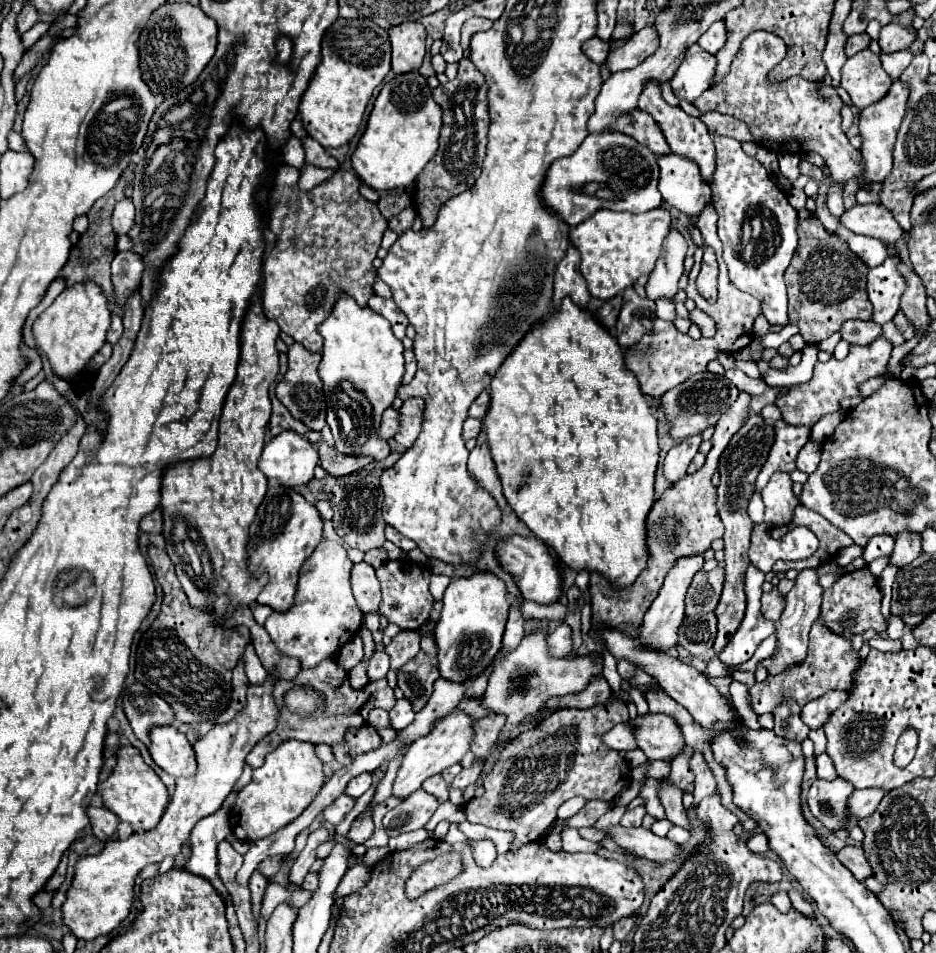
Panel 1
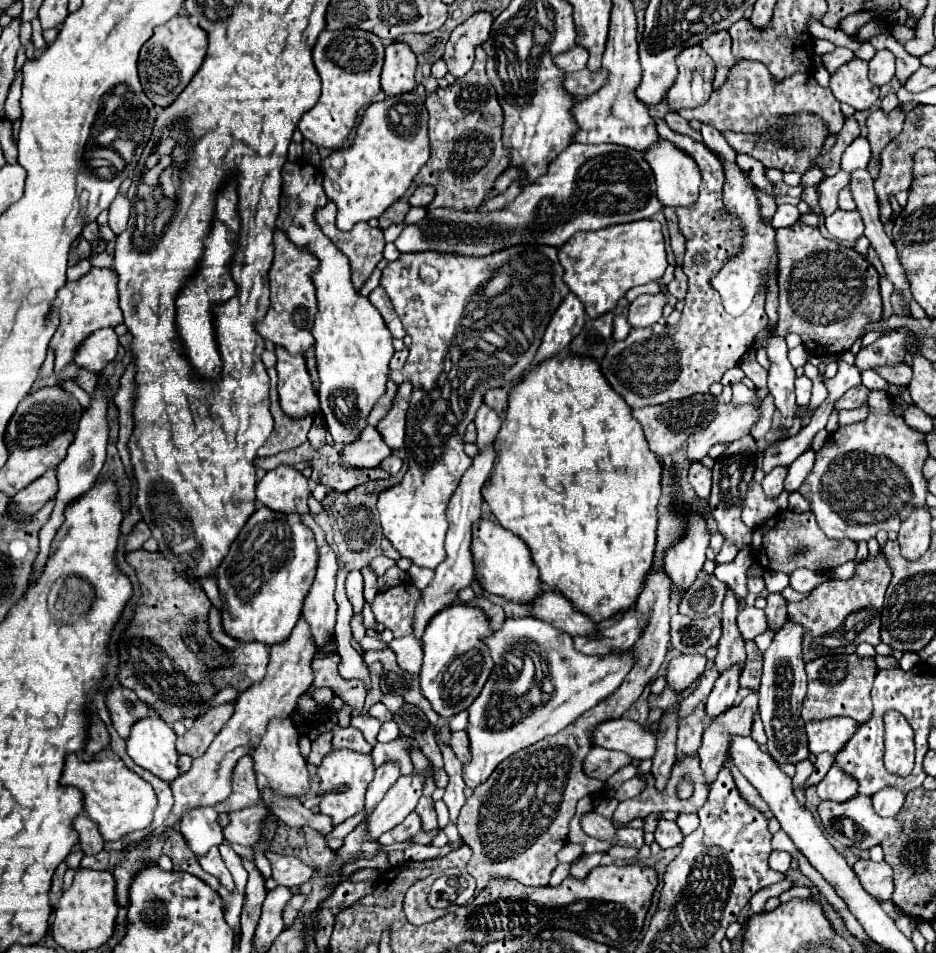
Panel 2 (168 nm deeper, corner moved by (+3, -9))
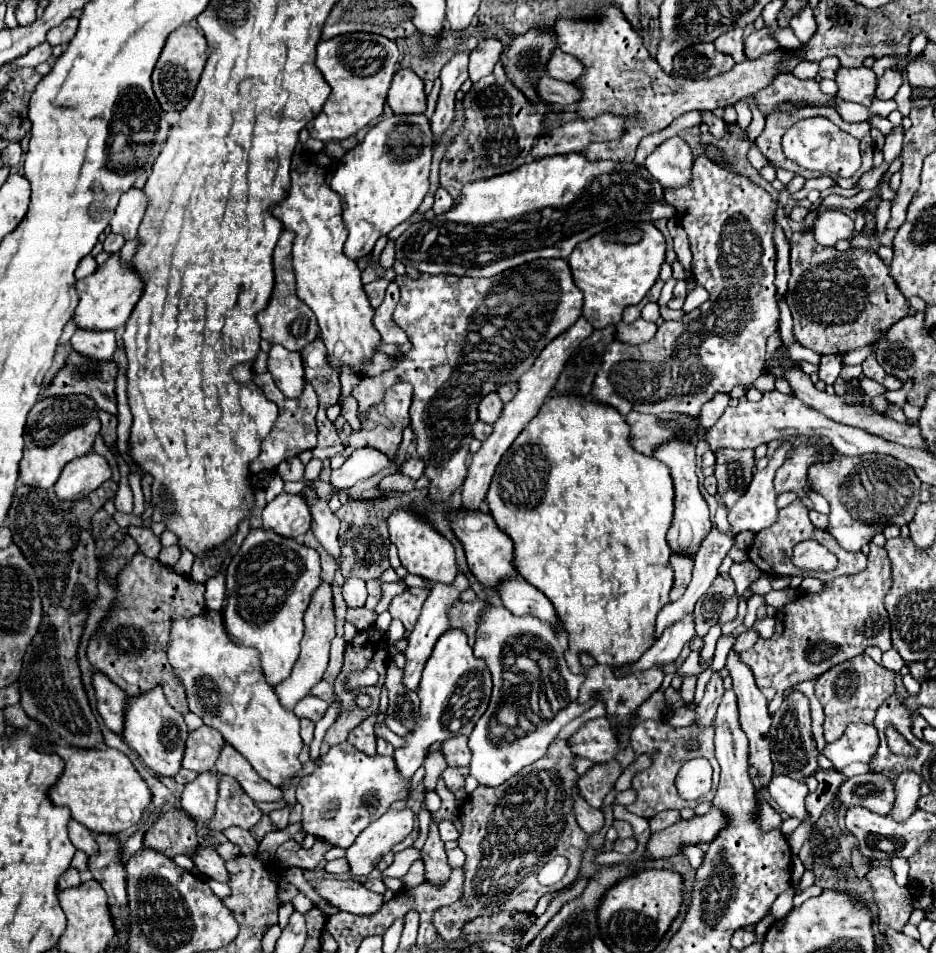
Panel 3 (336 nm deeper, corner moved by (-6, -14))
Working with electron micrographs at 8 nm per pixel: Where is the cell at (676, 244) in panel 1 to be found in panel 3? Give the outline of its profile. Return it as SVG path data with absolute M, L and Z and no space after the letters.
M636 319L634 323L626 325L626 323L618 323L616 325L616 339L624 341L624 343L644 343L644 341L650 341L658 331L658 325L652 323L652 321L646 321L646 319Z

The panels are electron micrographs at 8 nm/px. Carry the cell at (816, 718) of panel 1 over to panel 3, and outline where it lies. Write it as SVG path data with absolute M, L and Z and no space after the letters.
M850 723L840 739L826 743L822 753L832 761L834 769L844 769L854 761L868 763L876 753L876 747L878 747L878 733L874 725Z

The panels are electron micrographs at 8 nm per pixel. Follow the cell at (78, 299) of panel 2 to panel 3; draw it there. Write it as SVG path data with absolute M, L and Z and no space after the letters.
M112 253L112 257L96 269L96 273L76 281L76 293L80 297L80 303L74 313L74 323L78 329L84 331L122 329L130 319L136 301L142 295L142 279L132 271L130 265L122 265L118 255Z

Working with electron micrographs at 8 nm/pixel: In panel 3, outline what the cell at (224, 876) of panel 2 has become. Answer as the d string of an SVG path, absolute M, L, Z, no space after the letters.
M198 847L196 855L194 855L194 865L198 867L200 873L204 873L206 877L214 879L214 881L222 881L228 883L228 871L224 865L224 859L218 855L218 851L214 847Z

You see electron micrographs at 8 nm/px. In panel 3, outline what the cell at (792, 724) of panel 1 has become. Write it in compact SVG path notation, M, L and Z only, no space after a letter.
M790 689L788 695L784 697L782 707L772 715L772 763L774 763L774 773L788 775L796 781L804 781L806 777L814 775L816 771L816 759L818 759L818 749L816 741L812 737L812 727L810 727L810 699L798 691Z

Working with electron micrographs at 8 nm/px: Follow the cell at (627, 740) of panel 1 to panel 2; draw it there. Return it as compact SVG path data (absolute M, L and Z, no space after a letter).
M593 746L591 752L587 754L587 758L583 760L583 772L589 778L607 780L611 774L615 774L617 770L621 770L629 762L631 762L631 758L623 752L613 752L613 750L607 750L607 748Z

